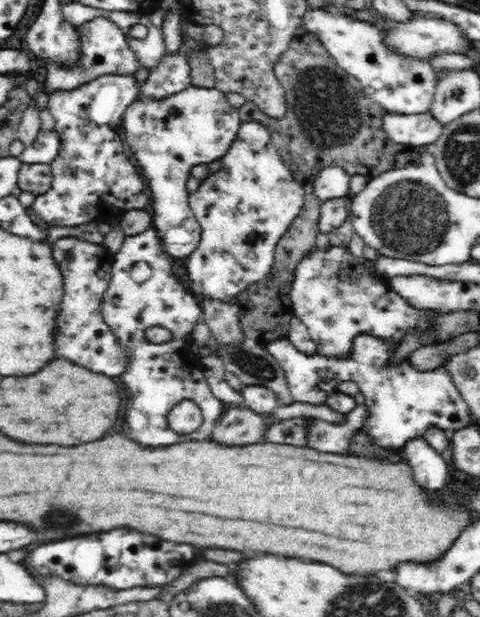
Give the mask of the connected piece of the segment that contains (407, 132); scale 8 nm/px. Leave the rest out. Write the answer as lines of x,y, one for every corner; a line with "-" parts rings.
385,111
382,114
382,130
386,138
394,140
395,143
416,148
434,144
440,138
443,126
430,112
394,114

